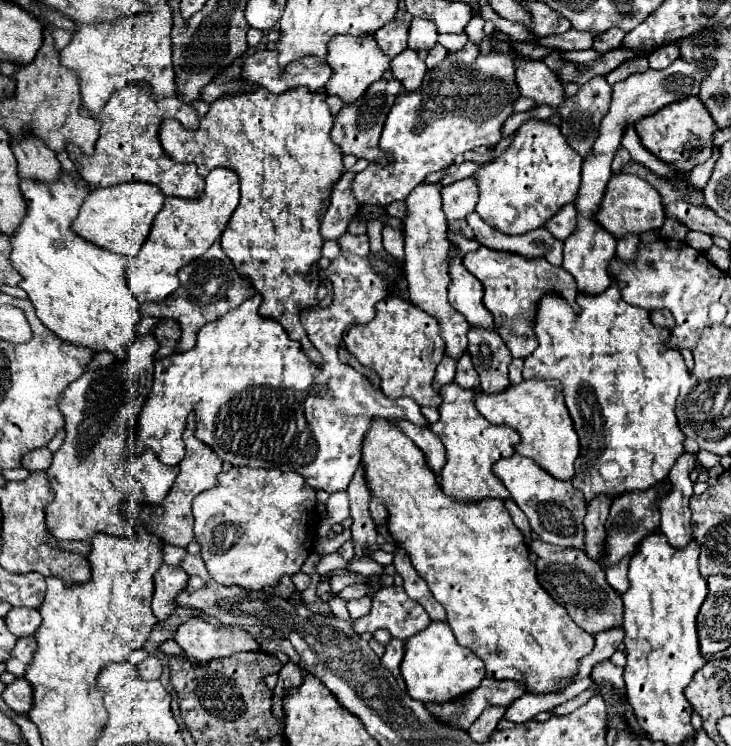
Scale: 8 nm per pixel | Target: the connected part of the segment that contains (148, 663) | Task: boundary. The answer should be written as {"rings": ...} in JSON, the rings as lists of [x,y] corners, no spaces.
{"rings":[[[148,656],[140,666],[138,666],[138,674],[142,680],[158,680],[162,674],[162,664],[158,658]]]}

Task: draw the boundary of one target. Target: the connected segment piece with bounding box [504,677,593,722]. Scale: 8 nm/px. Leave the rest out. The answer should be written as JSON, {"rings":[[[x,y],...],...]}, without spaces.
{"rings":[[[588,677],[572,683],[559,694],[532,694],[532,692],[526,692],[524,696],[520,696],[518,700],[514,700],[506,708],[504,718],[506,720],[512,720],[512,722],[528,722],[538,712],[550,712],[552,708],[556,708],[556,706],[560,706],[560,704],[573,699],[588,689],[592,684],[593,679]]]}

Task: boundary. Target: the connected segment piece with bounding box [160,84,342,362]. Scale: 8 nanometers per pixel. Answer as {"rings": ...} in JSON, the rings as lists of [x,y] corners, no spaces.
{"rings":[[[256,84],[242,92],[226,94],[210,102],[210,110],[204,118],[200,118],[200,128],[196,130],[186,130],[178,120],[164,120],[160,126],[160,144],[164,152],[176,162],[194,162],[202,178],[218,166],[232,168],[238,174],[242,186],[240,204],[230,216],[230,222],[220,236],[220,244],[226,256],[236,264],[236,270],[248,276],[254,288],[260,292],[260,314],[280,322],[288,336],[300,342],[302,350],[314,362],[320,360],[320,352],[312,346],[306,330],[302,328],[298,308],[310,308],[318,304],[318,260],[324,242],[318,230],[328,208],[332,186],[342,176],[342,152],[330,140],[330,130],[332,114],[326,106],[324,92],[312,92],[304,86],[298,86],[282,94],[272,94]]]}

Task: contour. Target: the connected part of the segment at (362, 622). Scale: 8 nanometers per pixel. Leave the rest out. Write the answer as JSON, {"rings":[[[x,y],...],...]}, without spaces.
{"rings":[[[390,586],[388,590],[380,590],[372,596],[370,614],[354,620],[354,630],[362,634],[386,628],[394,638],[404,640],[424,630],[430,622],[428,612],[416,604],[416,600],[412,600],[404,588]]]}

